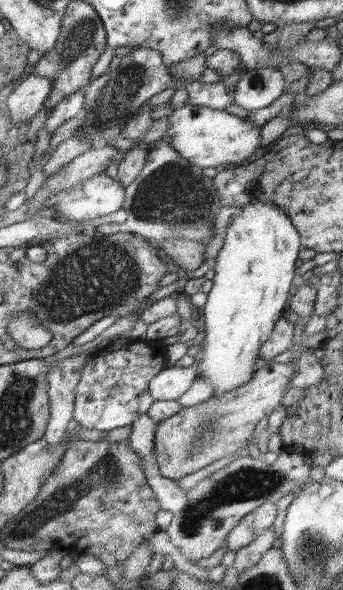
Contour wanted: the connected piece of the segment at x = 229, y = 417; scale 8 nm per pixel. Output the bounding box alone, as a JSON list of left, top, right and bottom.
[153,362,296,481]

